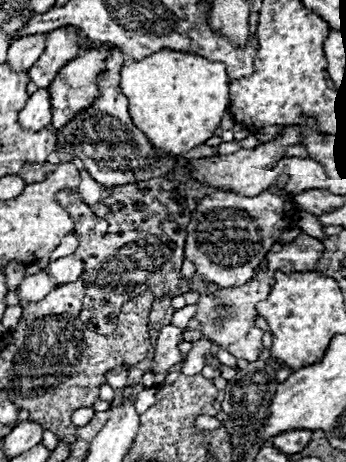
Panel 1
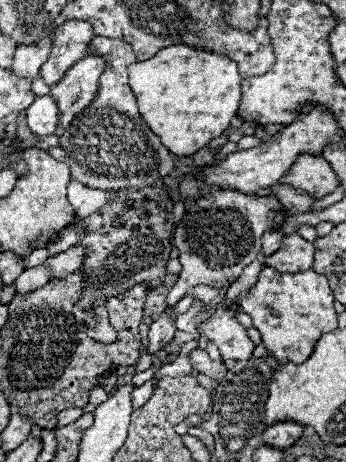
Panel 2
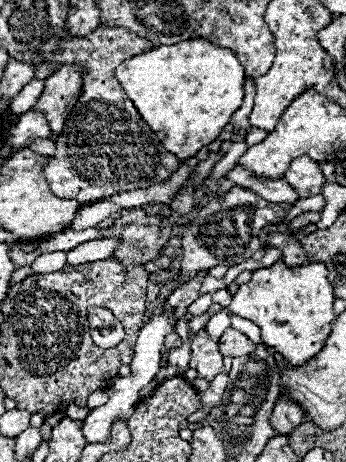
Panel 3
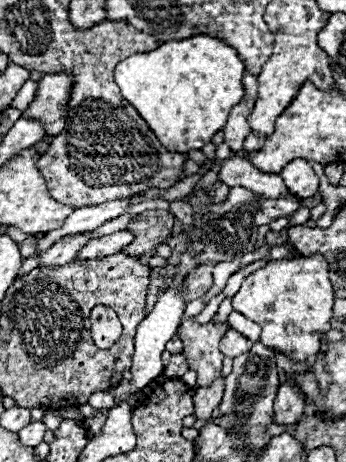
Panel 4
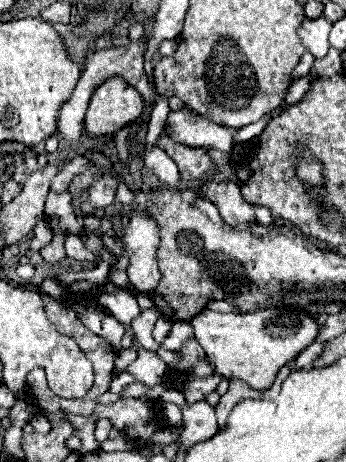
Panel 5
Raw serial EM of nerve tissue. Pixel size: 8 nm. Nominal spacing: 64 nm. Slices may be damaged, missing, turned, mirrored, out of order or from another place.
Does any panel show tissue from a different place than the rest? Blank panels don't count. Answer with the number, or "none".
5

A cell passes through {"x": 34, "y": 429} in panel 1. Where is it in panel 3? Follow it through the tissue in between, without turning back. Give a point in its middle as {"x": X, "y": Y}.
{"x": 13, "y": 422}

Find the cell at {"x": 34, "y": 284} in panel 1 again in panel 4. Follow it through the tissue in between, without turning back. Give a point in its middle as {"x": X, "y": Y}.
{"x": 61, "y": 254}

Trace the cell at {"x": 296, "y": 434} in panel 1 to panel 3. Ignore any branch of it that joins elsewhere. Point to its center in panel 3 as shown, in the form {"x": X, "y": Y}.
{"x": 287, "y": 416}

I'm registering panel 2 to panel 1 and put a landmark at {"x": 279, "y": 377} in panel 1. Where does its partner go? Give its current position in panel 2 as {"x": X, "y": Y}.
{"x": 269, "y": 378}

